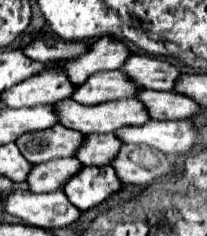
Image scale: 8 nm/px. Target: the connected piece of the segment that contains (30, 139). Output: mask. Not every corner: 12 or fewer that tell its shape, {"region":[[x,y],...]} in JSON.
{"region":[[58,123],[22,135],[30,163],[74,157],[86,135]]}

